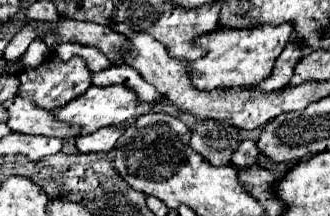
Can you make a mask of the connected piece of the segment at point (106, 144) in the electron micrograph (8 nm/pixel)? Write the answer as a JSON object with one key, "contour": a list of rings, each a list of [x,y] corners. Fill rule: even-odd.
{"contour":[[[109,126],[109,128],[99,128],[97,132],[89,136],[77,136],[77,148],[79,152],[109,152],[115,142],[121,138],[125,132],[123,126]]]}

